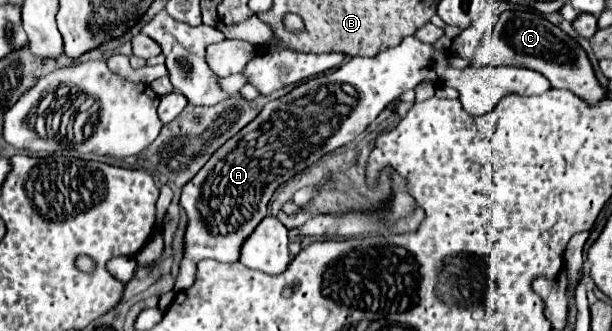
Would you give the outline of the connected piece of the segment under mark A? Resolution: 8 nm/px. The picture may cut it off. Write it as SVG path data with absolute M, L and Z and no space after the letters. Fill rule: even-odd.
M415 35L405 37L397 47L385 49L375 57L351 57L339 69L297 85L285 97L269 101L249 125L221 145L183 187L181 207L187 213L187 229L173 291L177 293L193 285L195 267L201 259L217 259L221 263L237 261L241 241L245 241L267 215L267 203L281 183L319 161L325 153L351 143L391 101L425 81L457 89L459 101L473 117L492 111L505 93L541 95L551 89L547 77L525 67L487 65L455 69L449 65L447 51L423 43Z

